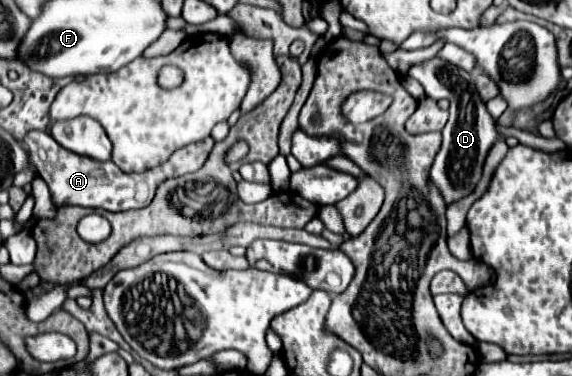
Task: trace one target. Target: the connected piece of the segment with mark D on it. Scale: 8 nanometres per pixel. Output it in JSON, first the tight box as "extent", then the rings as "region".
{"extent":[408,57,502,203],"region":[[[440,57],[416,63],[408,69],[408,77],[420,81],[426,95],[436,101],[436,97],[446,97],[450,101],[450,119],[446,127],[442,129],[442,149],[438,151],[434,165],[430,169],[430,179],[434,185],[442,191],[446,203],[452,203],[454,199],[466,197],[476,183],[482,177],[482,165],[484,159],[496,139],[502,139],[502,135],[494,127],[494,119],[490,117],[486,103],[480,99],[472,75],[452,63],[446,63]]]}

